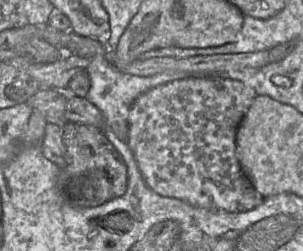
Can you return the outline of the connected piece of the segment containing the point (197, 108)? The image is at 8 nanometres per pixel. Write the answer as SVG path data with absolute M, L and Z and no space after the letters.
M190 76L185 79L175 80L157 86L140 95L134 101L129 111L127 145L134 155L139 170L148 187L161 196L177 198L194 207L200 207L209 210L246 212L262 204L265 200L265 197L255 189L249 178L243 172L235 152L238 127L256 96L257 94L252 87L244 84L241 81L220 76Z

